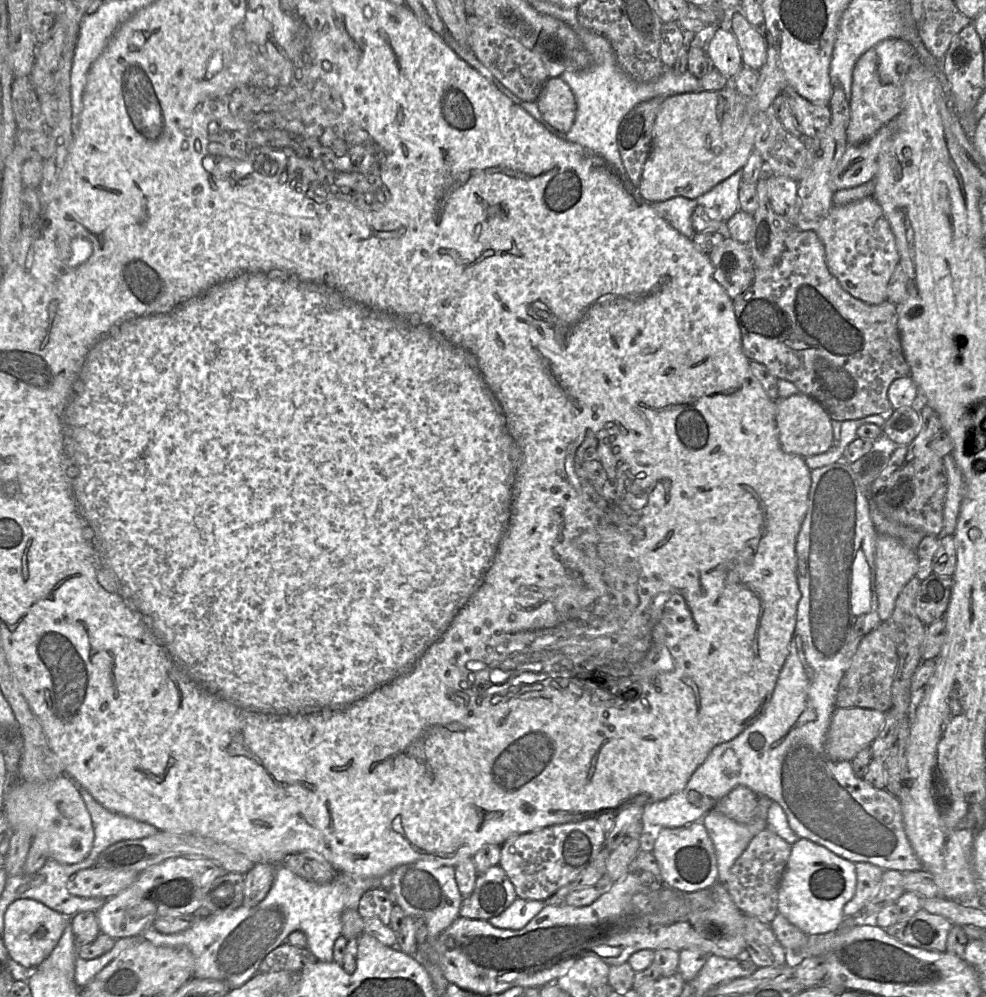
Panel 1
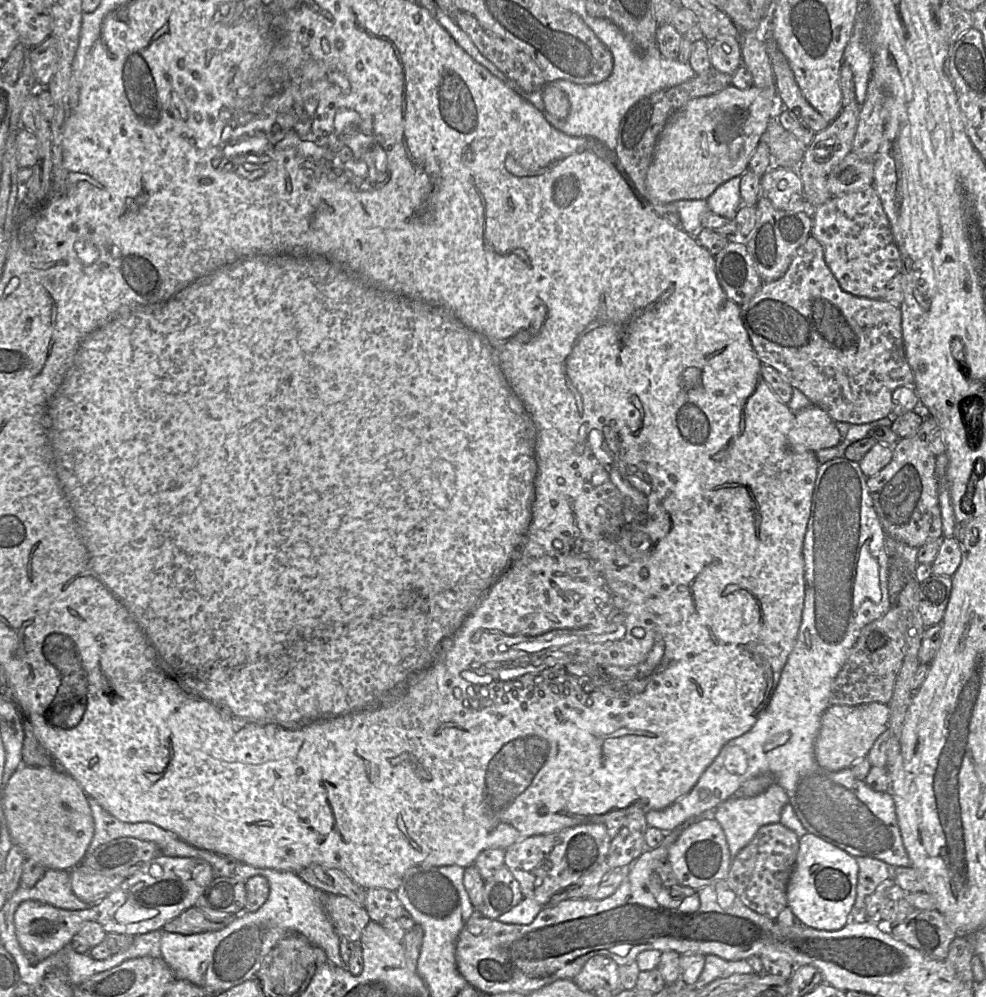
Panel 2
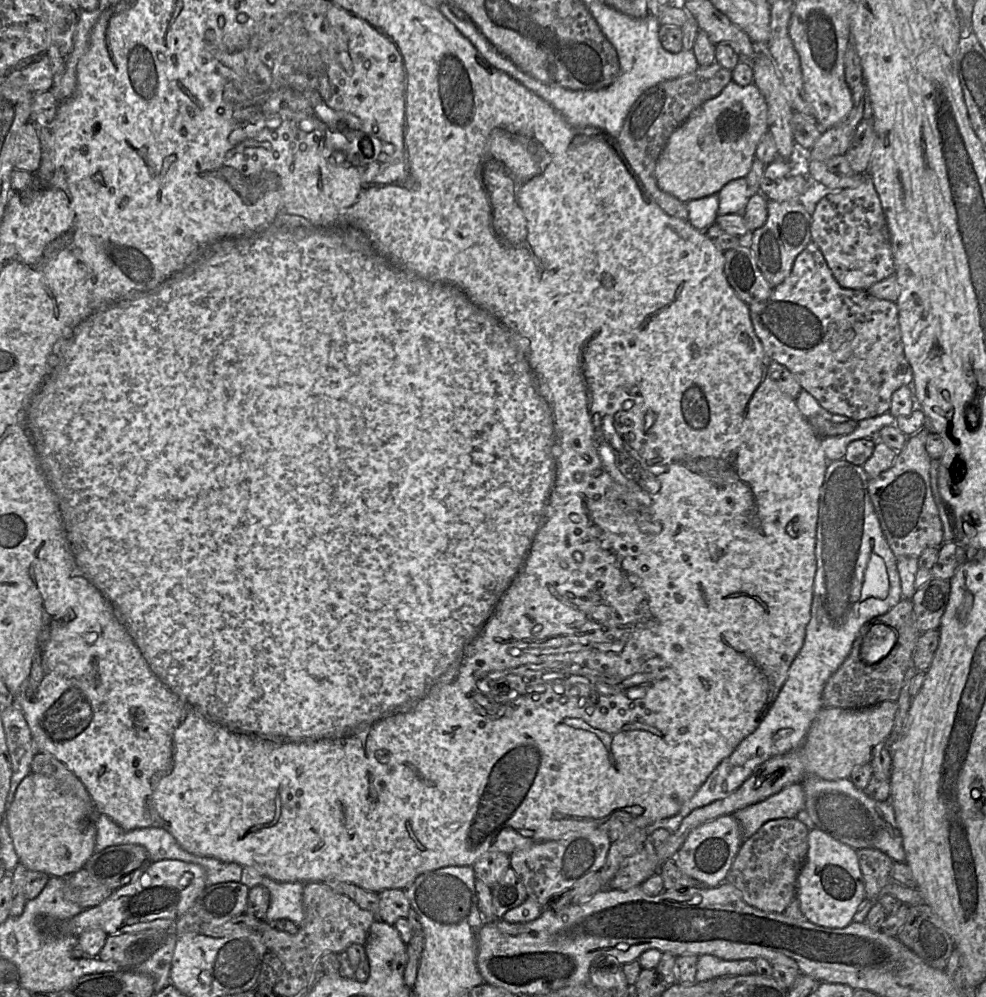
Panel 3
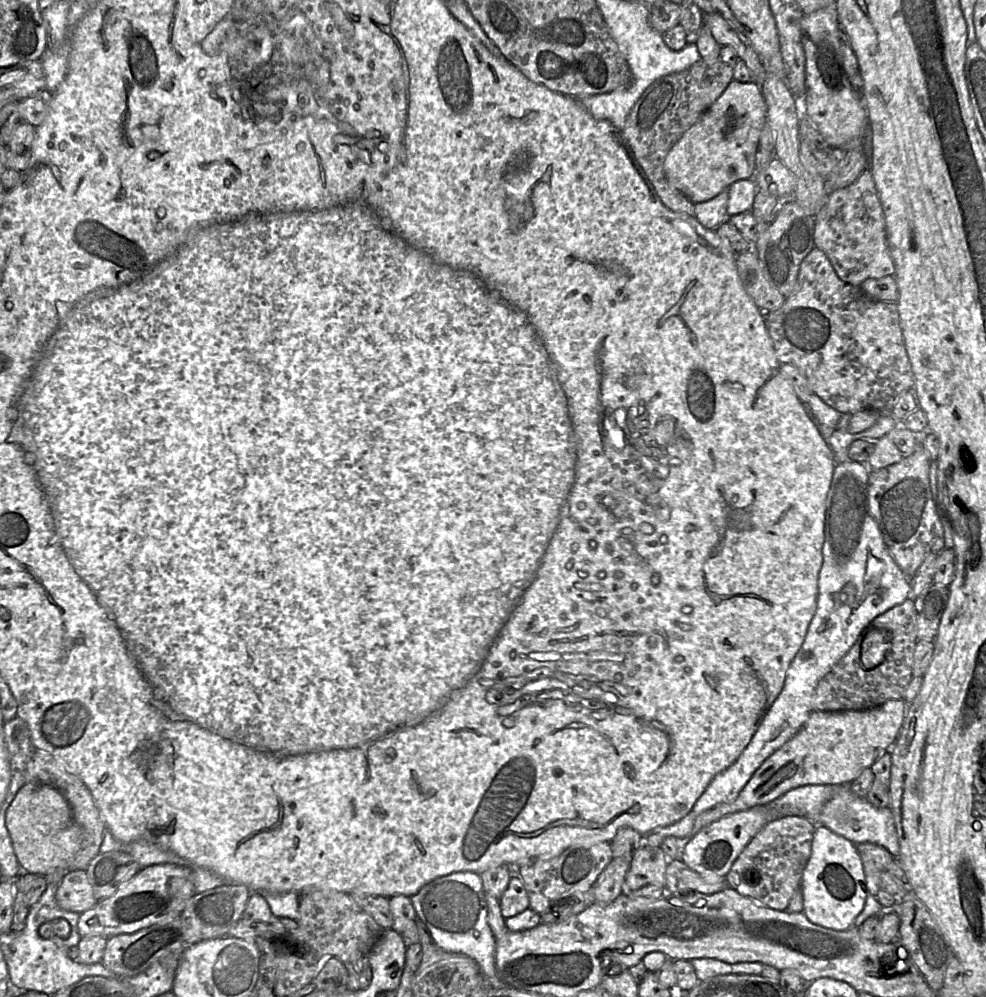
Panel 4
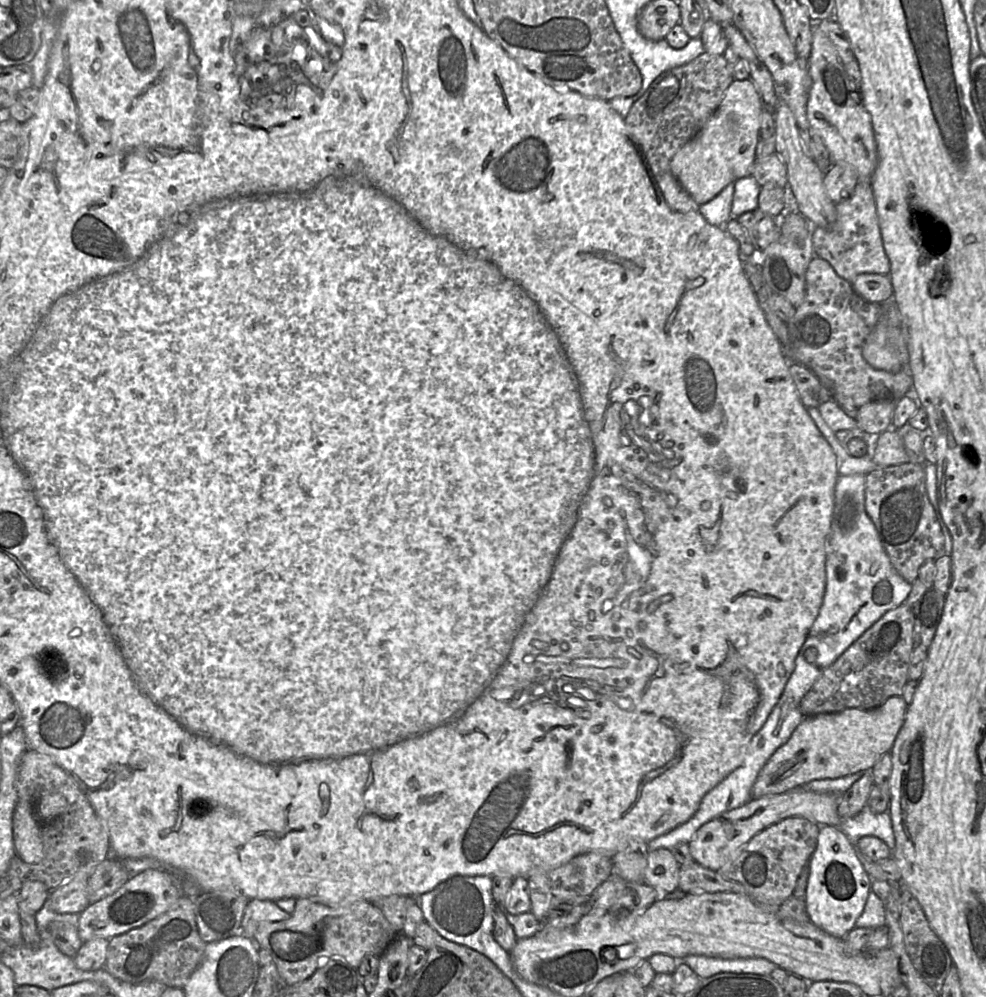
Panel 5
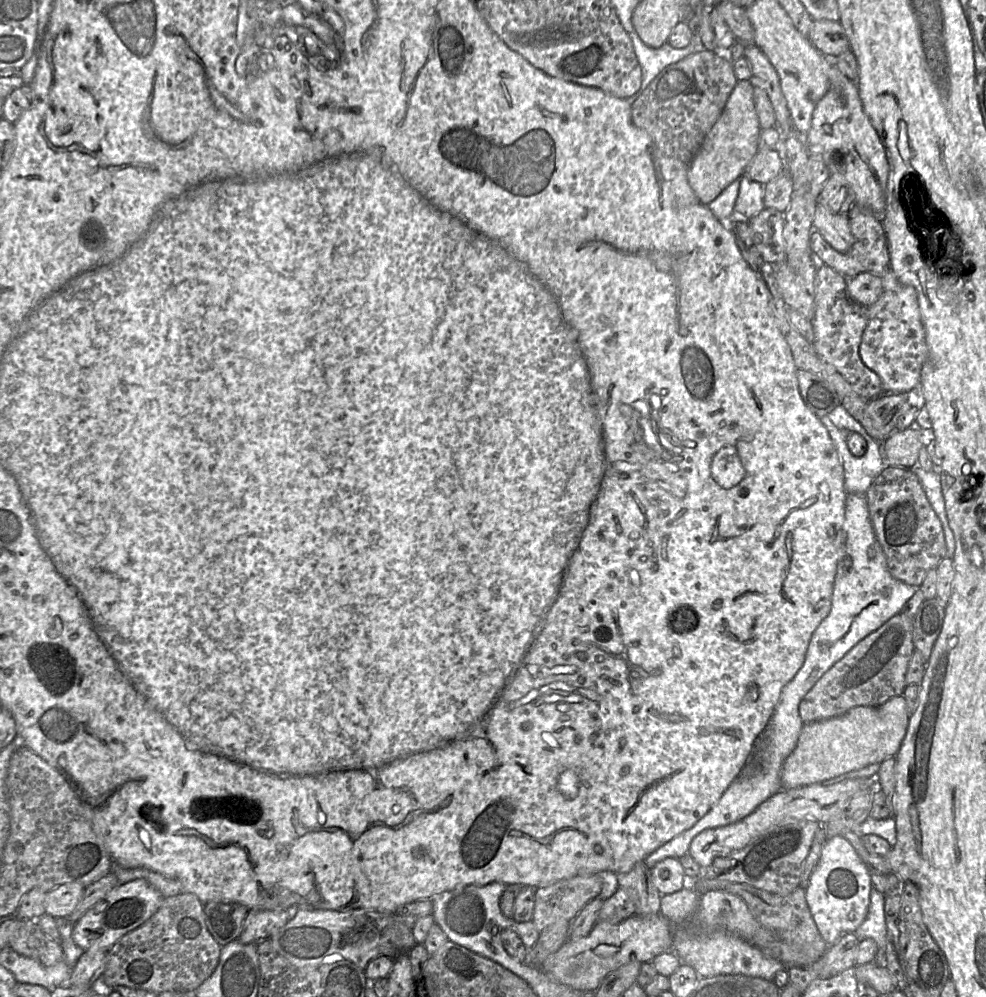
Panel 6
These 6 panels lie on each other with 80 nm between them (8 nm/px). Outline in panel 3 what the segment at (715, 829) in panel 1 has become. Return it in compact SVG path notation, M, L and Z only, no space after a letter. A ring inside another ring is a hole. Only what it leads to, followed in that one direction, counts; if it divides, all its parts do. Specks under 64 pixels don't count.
M801 783L784 787L778 793L766 798L763 801L749 805L737 810L732 815L740 825L743 841L750 838L766 822L781 818L794 818L800 811L805 811L804 791Z

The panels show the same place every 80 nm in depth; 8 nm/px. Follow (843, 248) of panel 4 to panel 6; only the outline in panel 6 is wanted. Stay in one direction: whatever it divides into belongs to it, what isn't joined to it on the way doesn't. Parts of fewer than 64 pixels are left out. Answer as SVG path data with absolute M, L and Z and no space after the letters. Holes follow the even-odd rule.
M854 205L848 212L848 219L855 239L851 249L846 253L836 251L813 227L810 235L810 245L814 255L818 256L825 265L833 268L847 280L864 272L883 276L890 269L890 253L881 219L872 212L857 205Z

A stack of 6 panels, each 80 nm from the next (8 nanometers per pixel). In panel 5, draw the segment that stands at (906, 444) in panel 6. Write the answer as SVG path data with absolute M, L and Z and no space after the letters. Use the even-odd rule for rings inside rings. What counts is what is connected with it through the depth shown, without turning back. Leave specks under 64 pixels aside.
M908 424L898 429L889 429L879 435L873 461L876 467L888 467L909 462L903 435L915 430Z

